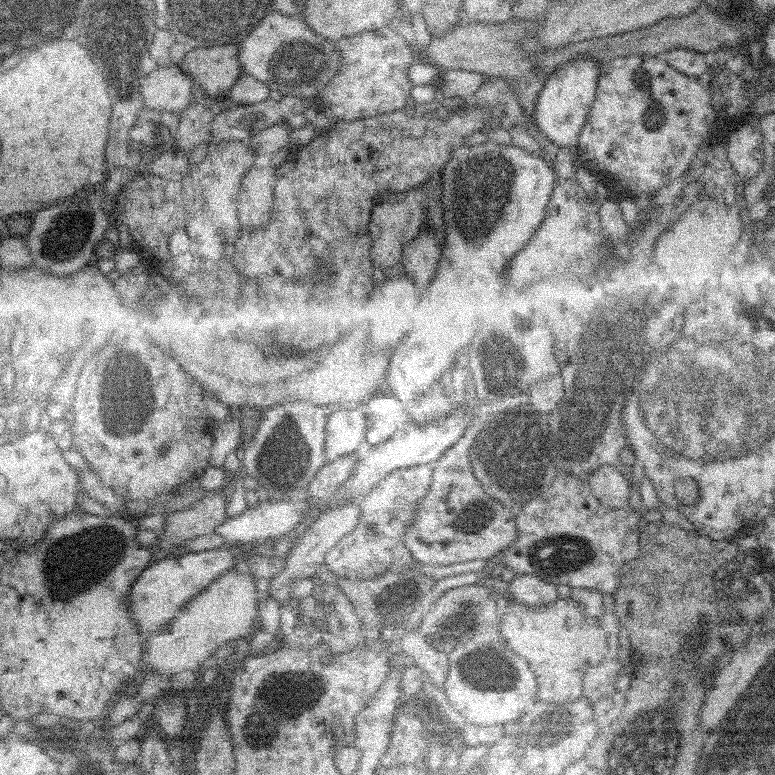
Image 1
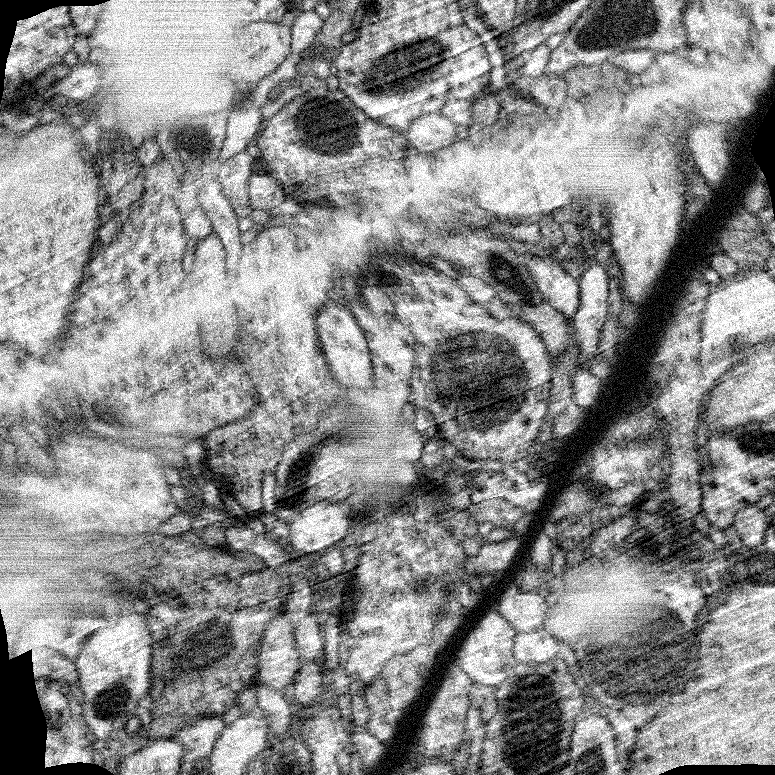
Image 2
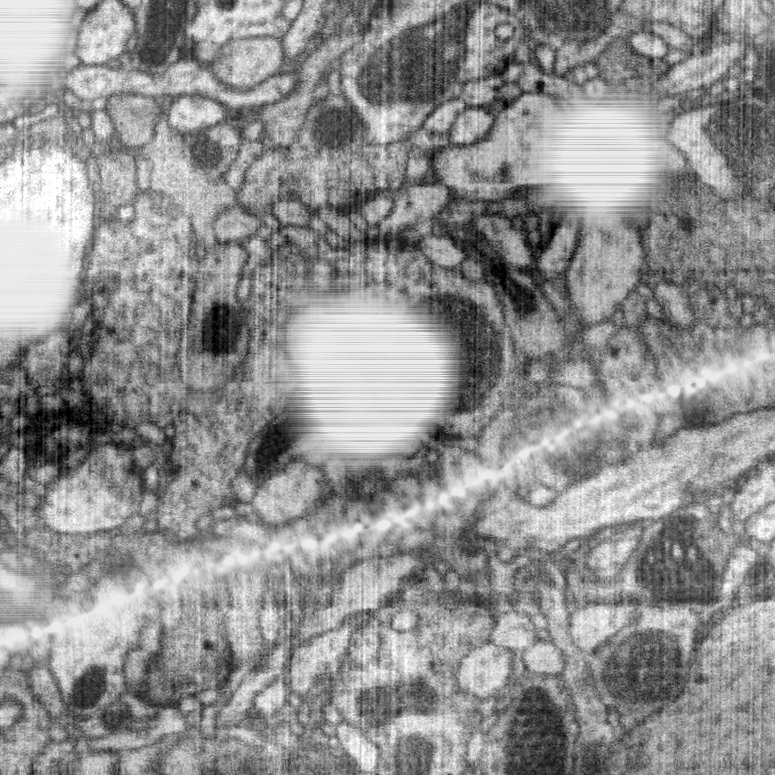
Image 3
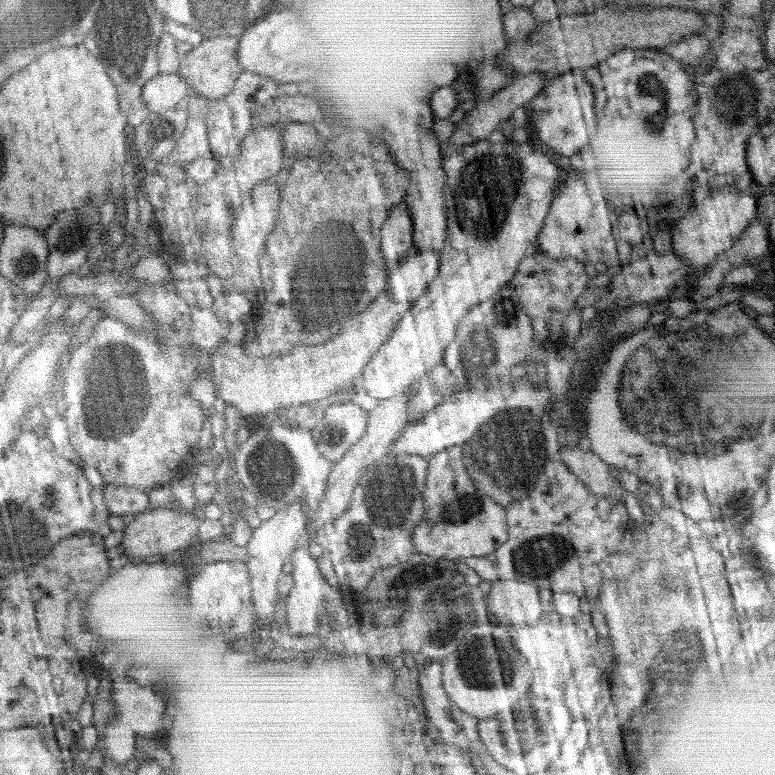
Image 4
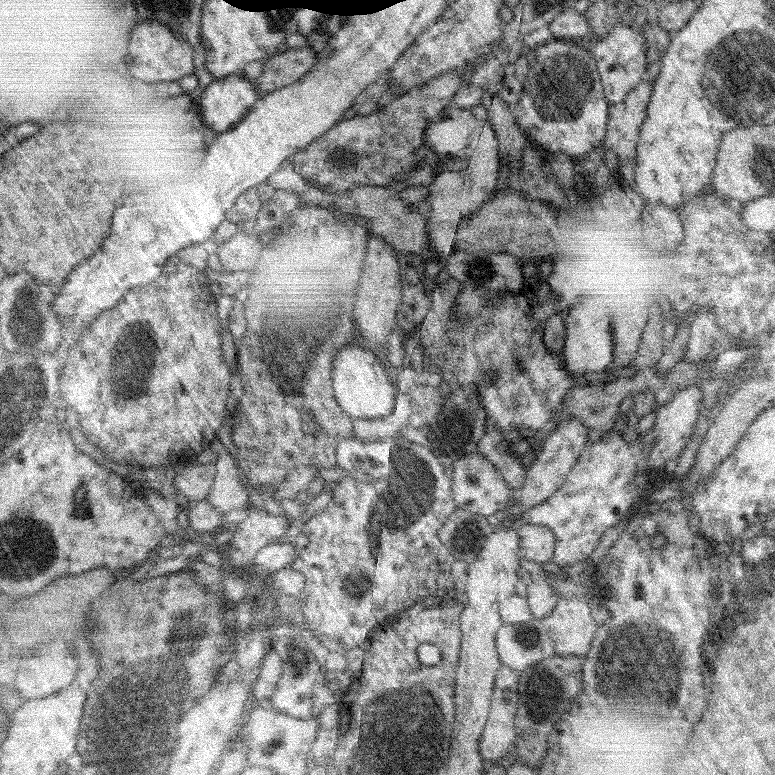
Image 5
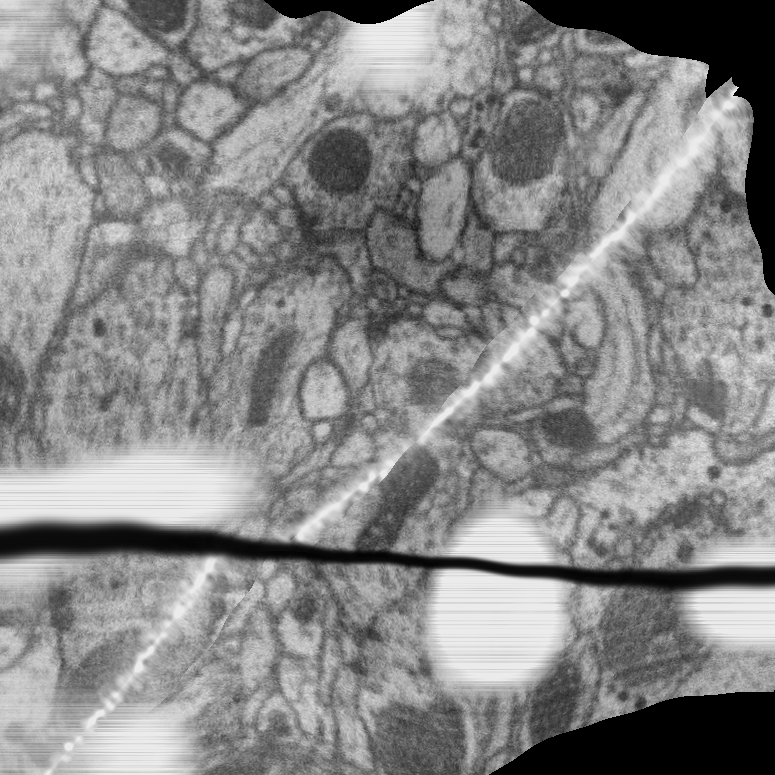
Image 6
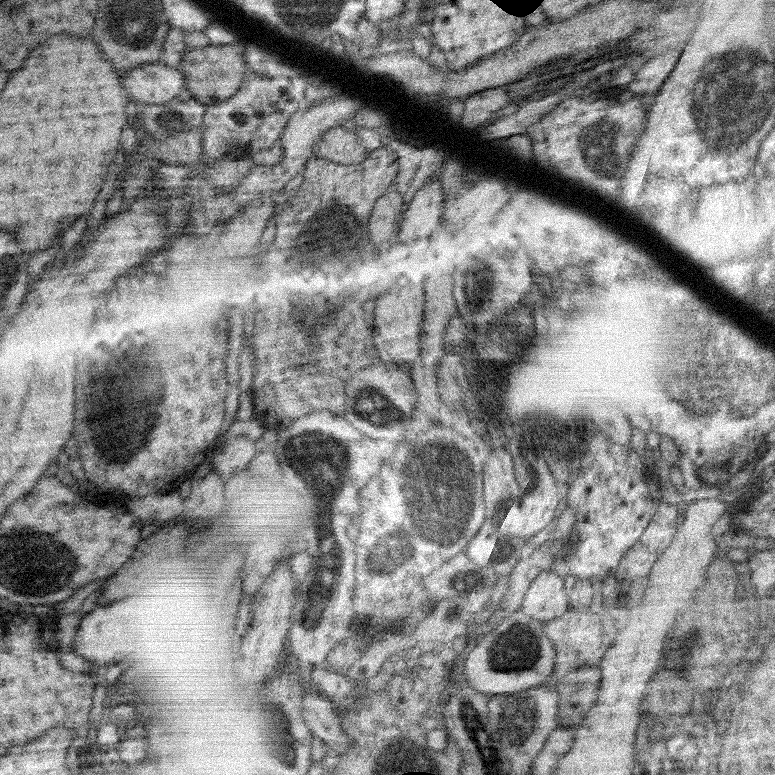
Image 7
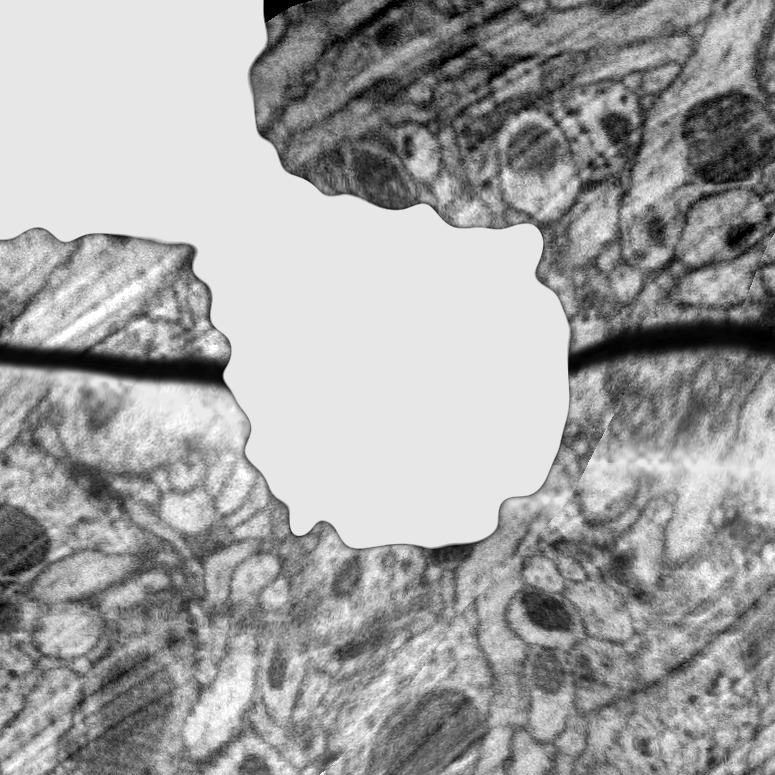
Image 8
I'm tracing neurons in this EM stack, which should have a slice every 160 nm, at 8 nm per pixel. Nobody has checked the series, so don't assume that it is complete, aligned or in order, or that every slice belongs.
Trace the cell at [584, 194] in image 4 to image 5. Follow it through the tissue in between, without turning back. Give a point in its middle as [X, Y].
[625, 120]

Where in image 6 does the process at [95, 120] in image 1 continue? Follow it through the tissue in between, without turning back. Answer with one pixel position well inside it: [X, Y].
[12, 247]

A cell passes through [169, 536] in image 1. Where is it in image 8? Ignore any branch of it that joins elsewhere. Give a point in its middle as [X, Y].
[74, 578]

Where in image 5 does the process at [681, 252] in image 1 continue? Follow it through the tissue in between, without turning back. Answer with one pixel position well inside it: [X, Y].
[757, 161]

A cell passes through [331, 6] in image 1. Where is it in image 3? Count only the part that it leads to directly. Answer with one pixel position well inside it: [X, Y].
[243, 64]

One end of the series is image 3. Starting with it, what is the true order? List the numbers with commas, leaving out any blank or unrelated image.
3, 2, 6, 5, 8, 7, 4, 1

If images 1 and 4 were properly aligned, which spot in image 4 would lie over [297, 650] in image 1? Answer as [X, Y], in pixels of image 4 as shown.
[286, 650]

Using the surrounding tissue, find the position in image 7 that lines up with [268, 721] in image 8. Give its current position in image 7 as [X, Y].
[290, 690]

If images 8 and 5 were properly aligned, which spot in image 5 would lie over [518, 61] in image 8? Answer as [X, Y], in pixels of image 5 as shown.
[557, 2]

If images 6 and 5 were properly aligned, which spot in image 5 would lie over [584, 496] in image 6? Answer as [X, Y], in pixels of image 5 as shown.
[553, 508]

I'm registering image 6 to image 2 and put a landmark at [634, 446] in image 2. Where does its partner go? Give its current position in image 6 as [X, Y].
[685, 463]

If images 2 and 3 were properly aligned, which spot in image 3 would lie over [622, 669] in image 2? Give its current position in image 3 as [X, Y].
[625, 688]

